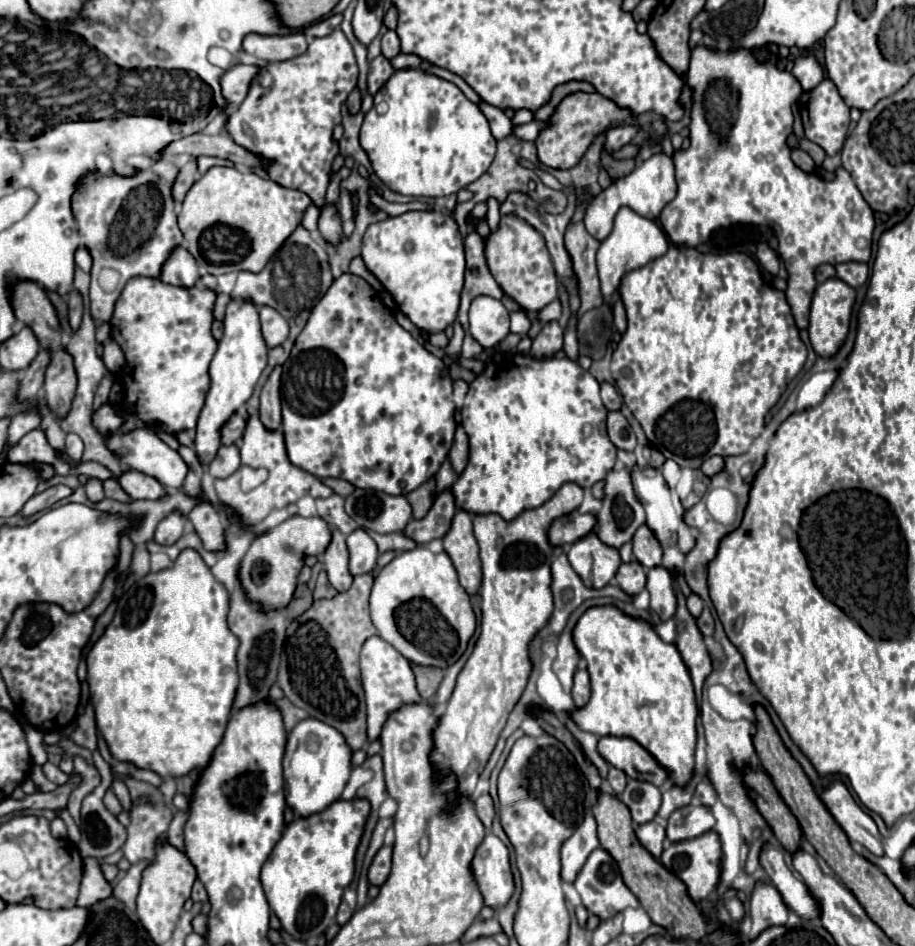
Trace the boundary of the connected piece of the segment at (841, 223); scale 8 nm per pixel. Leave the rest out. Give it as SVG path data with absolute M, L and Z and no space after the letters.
M703 43L693 47L691 65L685 75L685 83L691 91L691 145L689 149L675 151L673 155L677 195L665 205L659 221L675 245L687 247L697 247L705 243L713 231L735 223L771 227L779 239L779 255L789 273L789 285L785 291L787 301L797 327L807 329L809 299L813 299L813 291L817 287L815 269L823 263L867 263L871 259L875 217L843 167L837 169L837 179L827 183L816 173L807 173L793 163L791 149L787 147L787 137L793 131L791 105L799 99L803 90L789 71L777 67L779 45L767 43L763 47L769 51L769 63L757 63L757 59L753 59L753 51L745 47L735 47L731 51L711 49Z

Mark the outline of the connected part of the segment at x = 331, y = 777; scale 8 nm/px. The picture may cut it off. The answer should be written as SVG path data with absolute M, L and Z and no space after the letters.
M313 717L299 721L287 737L283 769L285 769L285 799L297 815L313 815L323 811L327 805L337 801L343 793L343 787L351 775L351 755L345 747L345 739L333 731L327 723L321 723Z

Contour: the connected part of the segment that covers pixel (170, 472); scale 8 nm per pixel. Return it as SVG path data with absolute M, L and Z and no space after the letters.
M135 429L131 433L125 433L125 435L119 435L119 433L111 433L105 439L107 448L123 465L127 465L129 469L135 469L135 471L141 471L149 477L155 477L157 481L161 481L163 485L167 487L183 487L183 481L189 473L189 467L187 463L181 459L181 455L171 449L167 443L163 443L155 433L149 433L147 429Z

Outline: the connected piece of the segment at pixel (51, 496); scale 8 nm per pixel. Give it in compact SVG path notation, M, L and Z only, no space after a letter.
M57 485L57 487L51 487L51 489L47 489L47 491L43 491L43 493L37 493L37 495L33 495L33 497L23 505L21 515L23 515L23 517L31 517L31 515L35 515L35 513L39 513L39 511L43 511L43 509L53 507L57 501L69 497L71 493L73 493L73 491L71 491L69 487L65 487L65 485Z

